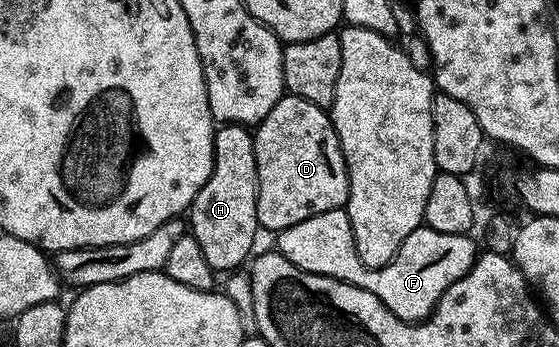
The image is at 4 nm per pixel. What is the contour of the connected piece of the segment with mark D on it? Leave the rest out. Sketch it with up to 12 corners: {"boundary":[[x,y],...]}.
{"boundary":[[282,96],[256,125],[257,223],[344,208],[330,113]]}

